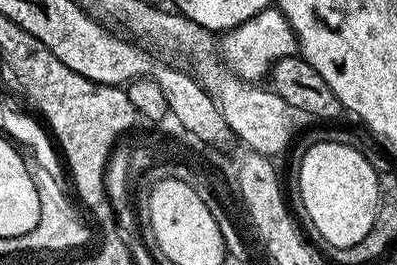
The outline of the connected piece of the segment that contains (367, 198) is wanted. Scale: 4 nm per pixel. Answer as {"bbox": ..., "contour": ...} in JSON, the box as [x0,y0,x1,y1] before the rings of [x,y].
{"bbox":[298,143,378,248],"contour":[[[314,143],[303,153],[298,167],[300,206],[308,209],[317,238],[322,238],[327,248],[364,241],[378,212],[378,177],[373,165],[346,143]]]}

